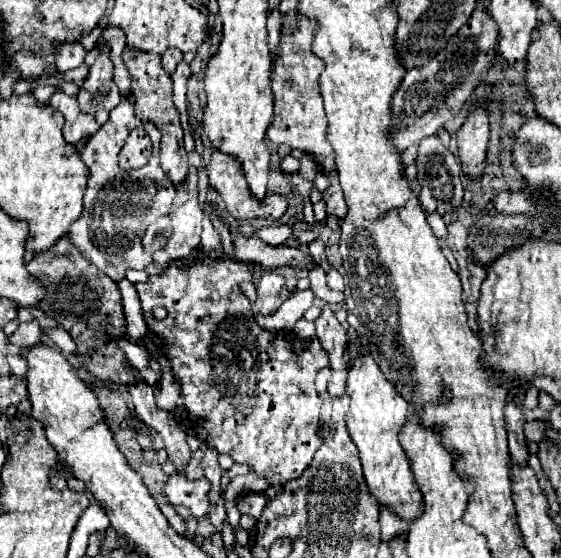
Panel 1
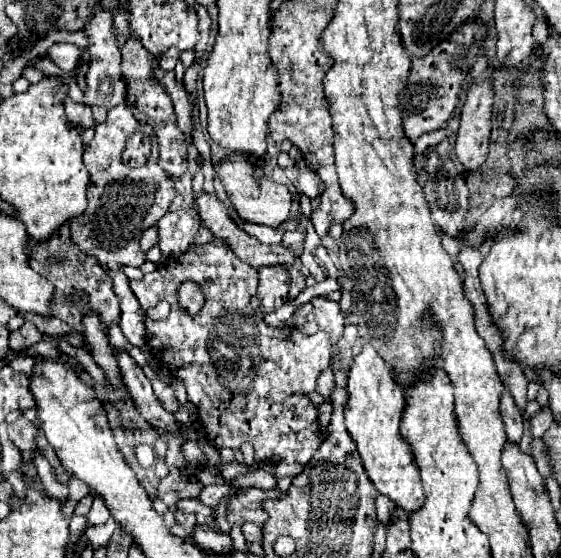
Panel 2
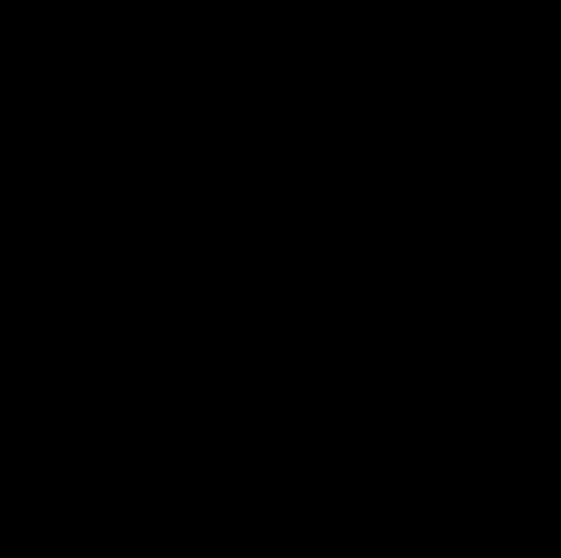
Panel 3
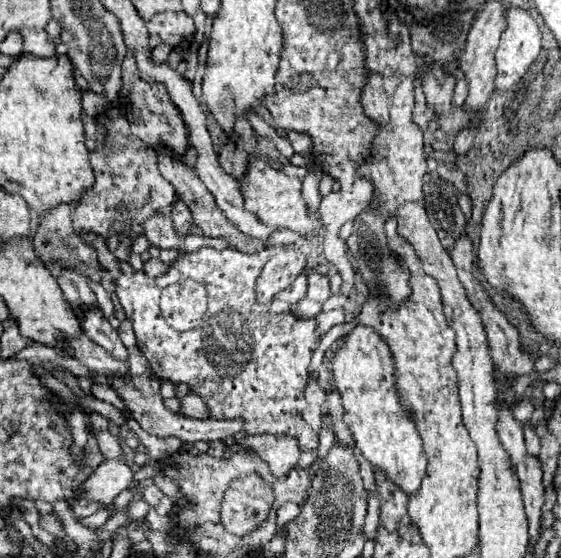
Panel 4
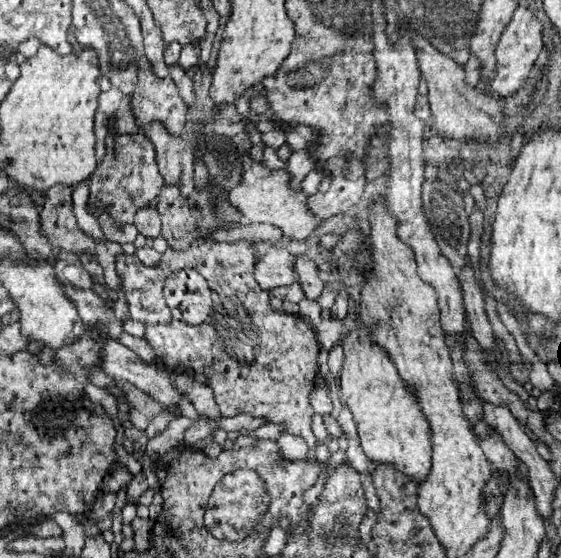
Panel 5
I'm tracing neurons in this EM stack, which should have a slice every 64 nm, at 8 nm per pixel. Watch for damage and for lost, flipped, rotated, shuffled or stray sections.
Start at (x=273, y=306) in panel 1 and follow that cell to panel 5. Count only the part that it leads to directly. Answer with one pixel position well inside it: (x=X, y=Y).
(x=277, y=267)

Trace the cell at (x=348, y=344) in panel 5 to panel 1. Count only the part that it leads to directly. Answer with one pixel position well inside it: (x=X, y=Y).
(x=377, y=413)

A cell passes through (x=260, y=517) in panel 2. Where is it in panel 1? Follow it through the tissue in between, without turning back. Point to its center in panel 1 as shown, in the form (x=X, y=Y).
(x=253, y=505)

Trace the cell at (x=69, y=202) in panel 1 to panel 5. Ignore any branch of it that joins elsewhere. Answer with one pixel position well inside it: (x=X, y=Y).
(x=48, y=122)

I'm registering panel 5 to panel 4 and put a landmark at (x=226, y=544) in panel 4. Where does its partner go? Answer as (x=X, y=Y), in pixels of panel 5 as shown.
(x=213, y=546)

